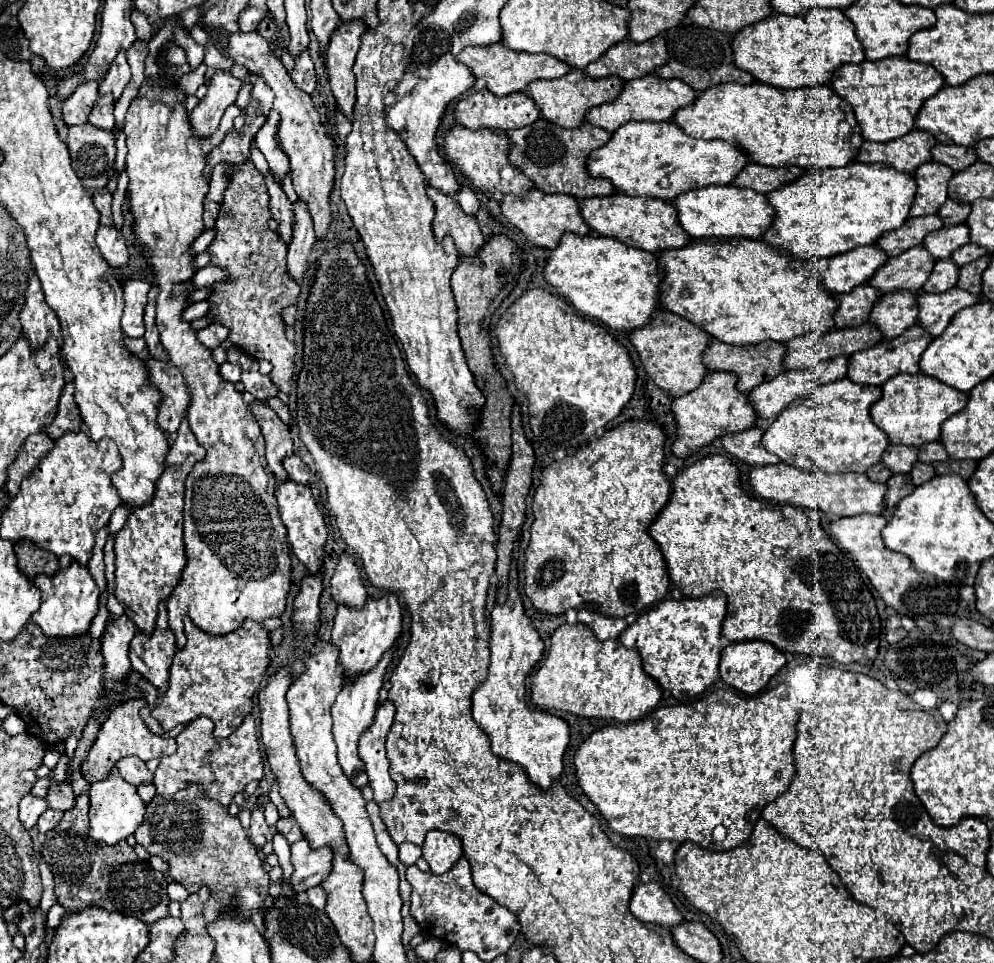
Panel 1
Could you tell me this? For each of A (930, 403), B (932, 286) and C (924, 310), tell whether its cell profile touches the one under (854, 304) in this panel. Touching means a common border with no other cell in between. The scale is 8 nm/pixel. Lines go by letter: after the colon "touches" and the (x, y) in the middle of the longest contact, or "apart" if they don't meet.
A: apart
B: apart
C: apart

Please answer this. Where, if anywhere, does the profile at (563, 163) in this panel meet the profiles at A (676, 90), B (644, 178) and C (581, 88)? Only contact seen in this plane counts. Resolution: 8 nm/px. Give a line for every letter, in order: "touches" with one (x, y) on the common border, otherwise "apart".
A: touches (598, 126)
B: touches (599, 177)
C: touches (561, 126)

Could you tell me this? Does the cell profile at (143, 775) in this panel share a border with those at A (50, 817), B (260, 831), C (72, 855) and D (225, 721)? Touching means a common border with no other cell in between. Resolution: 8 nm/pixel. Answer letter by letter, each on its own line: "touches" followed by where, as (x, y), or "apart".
A: apart
B: apart
C: apart
D: apart

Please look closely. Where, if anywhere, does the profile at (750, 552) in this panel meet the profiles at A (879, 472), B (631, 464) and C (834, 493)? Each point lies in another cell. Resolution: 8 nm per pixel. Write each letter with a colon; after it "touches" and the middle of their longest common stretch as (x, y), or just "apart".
A: apart
B: touches (655, 540)
C: touches (778, 502)

